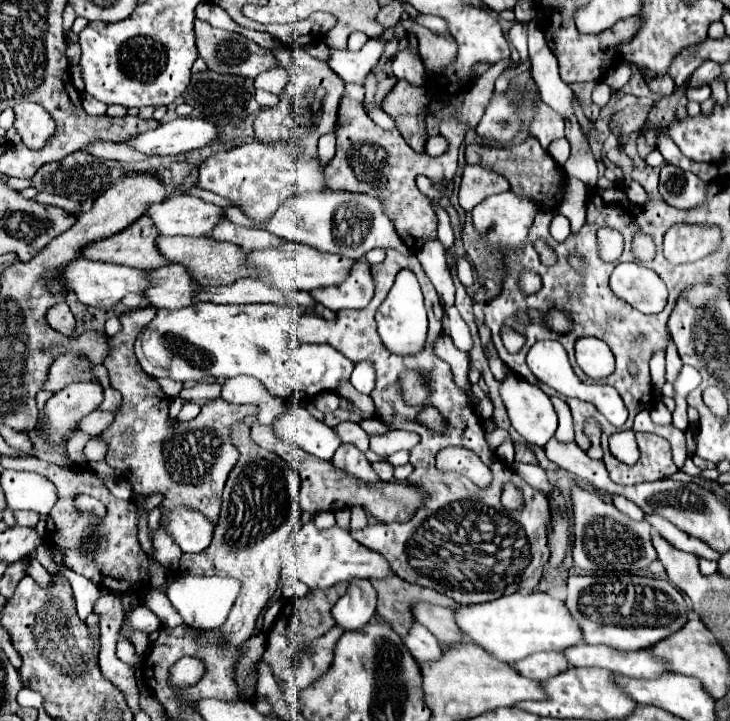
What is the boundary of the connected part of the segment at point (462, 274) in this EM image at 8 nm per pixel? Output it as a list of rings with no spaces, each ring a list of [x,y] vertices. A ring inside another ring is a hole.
[[[459,257],[456,268],[461,283],[464,286],[471,287],[474,284],[473,269],[465,257]]]

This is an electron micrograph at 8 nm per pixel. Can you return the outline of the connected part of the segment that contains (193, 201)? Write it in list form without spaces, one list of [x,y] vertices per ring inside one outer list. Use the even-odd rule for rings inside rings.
[[[172,195],[164,203],[148,209],[160,235],[208,237],[216,221],[224,219],[224,209],[192,195]]]

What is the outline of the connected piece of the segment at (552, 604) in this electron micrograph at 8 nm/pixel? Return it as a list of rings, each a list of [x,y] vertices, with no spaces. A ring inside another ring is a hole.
[[[512,593],[482,605],[468,605],[456,611],[456,623],[472,643],[510,665],[538,651],[564,651],[582,643],[582,629],[564,601],[548,593]]]

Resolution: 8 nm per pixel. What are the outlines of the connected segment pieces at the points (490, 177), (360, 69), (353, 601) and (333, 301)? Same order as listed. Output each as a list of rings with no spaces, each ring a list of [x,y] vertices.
[[[466,165],[462,175],[462,189],[458,193],[460,205],[464,211],[472,211],[474,205],[484,201],[490,195],[508,191],[510,185],[504,177],[492,173],[482,165]]]
[[[368,39],[368,43],[360,51],[332,49],[332,57],[328,65],[340,79],[344,79],[346,84],[358,83],[364,87],[368,73],[378,63],[378,57],[384,51],[384,43],[386,41],[382,39]]]
[[[368,579],[348,581],[348,593],[332,607],[332,615],[346,631],[360,631],[376,613],[376,589]]]
[[[360,259],[344,283],[334,287],[320,287],[310,293],[318,303],[332,311],[340,311],[346,307],[362,309],[374,297],[374,279],[370,273],[370,263],[366,259]]]

